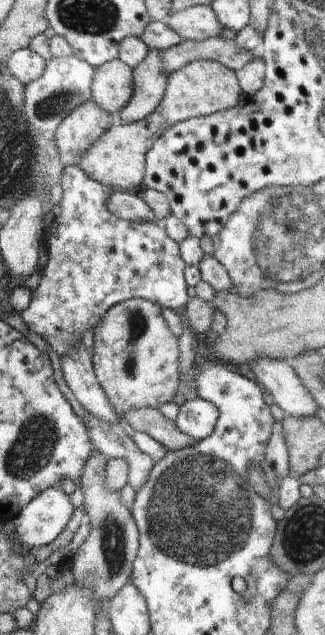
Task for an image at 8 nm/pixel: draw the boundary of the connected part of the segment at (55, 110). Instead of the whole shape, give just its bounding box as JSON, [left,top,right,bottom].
[24,55,96,136]

